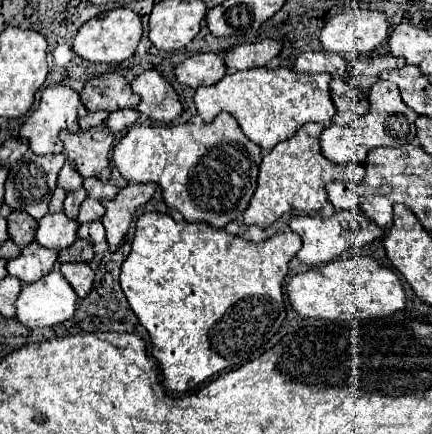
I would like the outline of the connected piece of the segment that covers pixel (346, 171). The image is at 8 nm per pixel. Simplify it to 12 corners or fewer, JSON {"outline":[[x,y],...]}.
{"outline":[[304,124],[262,158],[244,222],[266,228],[318,212],[324,186],[358,182],[322,156],[324,126]]}

